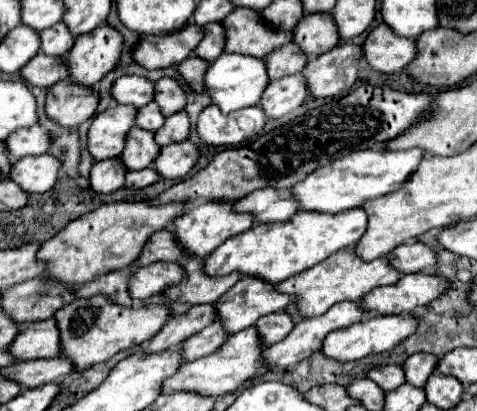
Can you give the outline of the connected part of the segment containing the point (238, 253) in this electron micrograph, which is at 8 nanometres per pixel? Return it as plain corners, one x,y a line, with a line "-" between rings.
348,209
348,213
336,213
336,217
328,217
328,213
296,213
288,221
276,221
268,225
254,225
252,229
224,241
220,249
216,249
204,265
208,275
228,275
232,271
240,271
244,275
256,275
270,283
280,283
304,269
310,269
330,257
334,251
352,247
366,233
368,215
364,209

